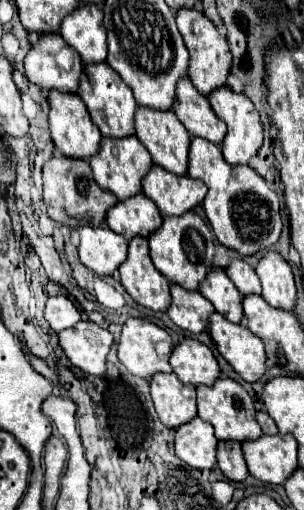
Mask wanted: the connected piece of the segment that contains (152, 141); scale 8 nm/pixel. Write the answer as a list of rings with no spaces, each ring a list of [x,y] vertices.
[[[136,110],[136,138],[146,146],[156,166],[186,176],[190,136],[172,112],[148,112]]]

